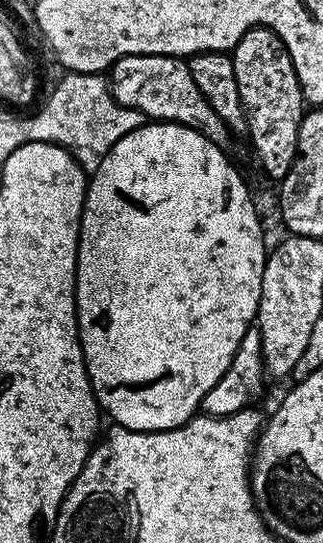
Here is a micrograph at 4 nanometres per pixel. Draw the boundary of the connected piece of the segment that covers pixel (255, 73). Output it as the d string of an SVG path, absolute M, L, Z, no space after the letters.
M251 28L230 55L248 123L246 136L252 139L256 160L273 182L284 180L286 174L290 174L290 165L296 157L298 126L306 111L301 73L294 70L294 62L282 38L269 28Z

